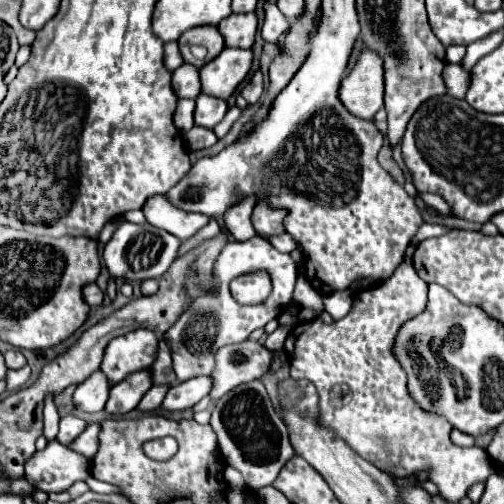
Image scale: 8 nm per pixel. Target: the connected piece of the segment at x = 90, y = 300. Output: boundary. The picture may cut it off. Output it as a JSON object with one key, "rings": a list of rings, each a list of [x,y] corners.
{"rings":[[[90,283],[84,287],[84,299],[88,305],[102,305],[102,299],[104,299],[104,293],[98,289],[96,283]]]}

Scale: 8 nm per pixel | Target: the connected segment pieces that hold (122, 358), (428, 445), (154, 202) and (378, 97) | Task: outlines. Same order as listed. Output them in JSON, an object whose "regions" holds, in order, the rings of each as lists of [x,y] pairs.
{"regions":[[[[136,329],[126,335],[112,339],[106,347],[100,369],[106,373],[110,383],[122,381],[126,375],[146,369],[154,363],[158,349],[158,337],[152,331]]],[[[404,259],[390,279],[380,281],[368,289],[354,293],[354,303],[346,319],[334,321],[330,325],[322,323],[318,317],[312,321],[300,321],[288,335],[284,351],[290,365],[292,379],[308,379],[314,383],[320,395],[320,417],[332,427],[362,459],[374,463],[380,471],[386,471],[394,477],[410,477],[426,467],[430,469],[430,481],[440,489],[440,495],[446,501],[458,501],[466,495],[468,487],[476,481],[486,481],[494,473],[494,465],[488,453],[480,447],[462,449],[452,443],[450,431],[452,425],[446,417],[424,411],[406,387],[406,371],[394,355],[394,341],[400,327],[420,315],[426,309],[428,285],[416,275],[412,259]]],[[[154,195],[148,199],[148,203],[142,207],[146,221],[158,229],[164,229],[172,235],[176,235],[180,241],[190,239],[198,229],[202,229],[209,218],[200,213],[186,213],[178,211],[168,203],[164,195]]],[[[366,45],[354,69],[340,81],[338,99],[352,115],[368,121],[384,105],[384,67],[380,57]]]]}

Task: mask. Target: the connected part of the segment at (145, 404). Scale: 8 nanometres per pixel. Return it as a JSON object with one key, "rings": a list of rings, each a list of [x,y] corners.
{"rings":[[[152,385],[150,391],[142,397],[142,401],[140,401],[140,405],[138,405],[138,411],[142,411],[142,413],[152,413],[152,411],[156,411],[156,409],[162,405],[168,389],[170,389],[170,387],[156,387],[156,385]]]}

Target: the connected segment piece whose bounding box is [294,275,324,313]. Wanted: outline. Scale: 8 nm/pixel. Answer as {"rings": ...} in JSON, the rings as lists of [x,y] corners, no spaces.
{"rings":[[[298,277],[296,281],[296,289],[294,289],[294,303],[298,303],[300,307],[312,307],[318,313],[324,311],[322,309],[322,297],[314,291],[314,287],[306,281],[306,277]]]}

